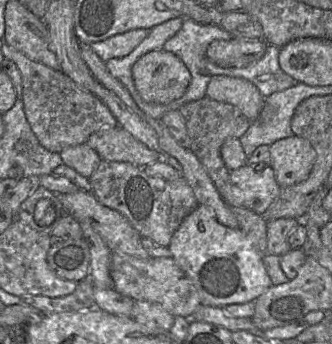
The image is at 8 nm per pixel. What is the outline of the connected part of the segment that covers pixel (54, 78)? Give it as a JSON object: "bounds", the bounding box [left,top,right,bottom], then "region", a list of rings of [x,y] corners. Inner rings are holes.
{"bounds":[1,42,116,153],"region":[[[5,42],[1,47],[3,56],[14,61],[21,72],[25,114],[32,131],[45,149],[59,153],[68,146],[86,142],[92,133],[102,128],[116,126],[116,118],[106,104],[62,71],[30,59]]]}

